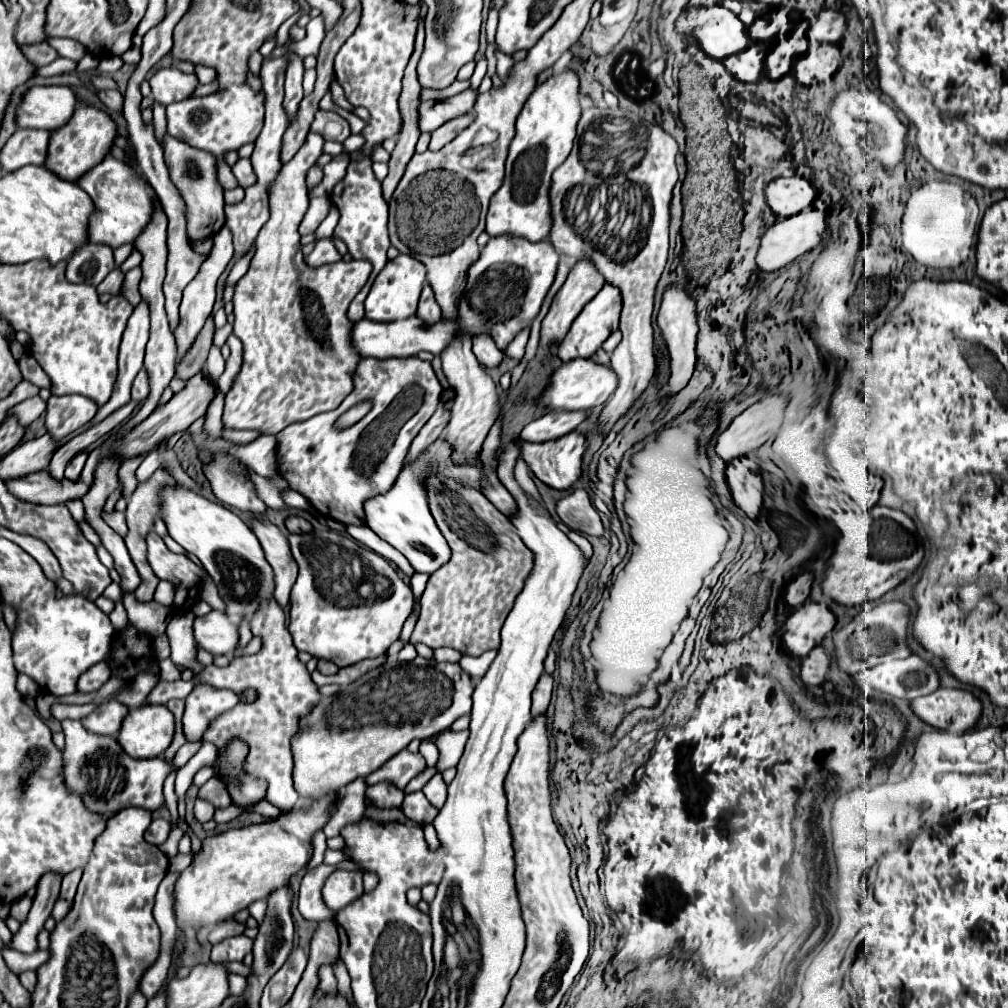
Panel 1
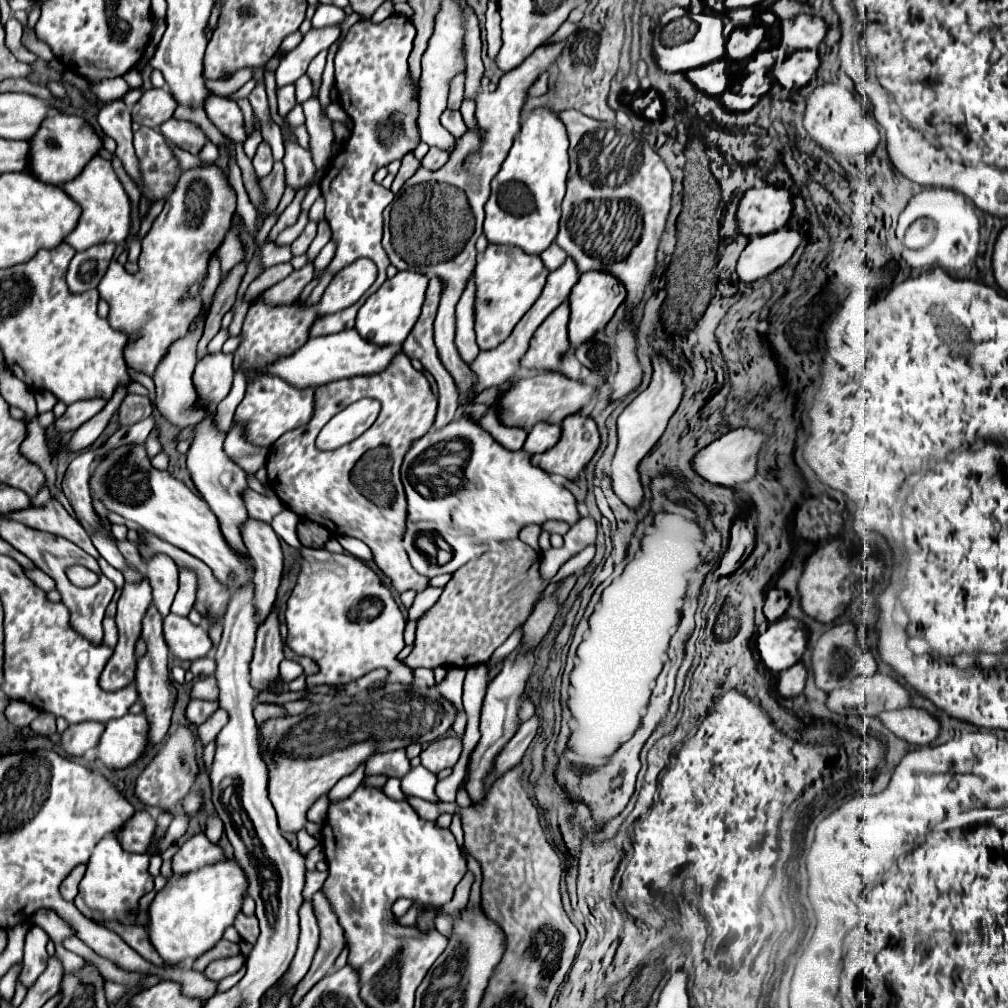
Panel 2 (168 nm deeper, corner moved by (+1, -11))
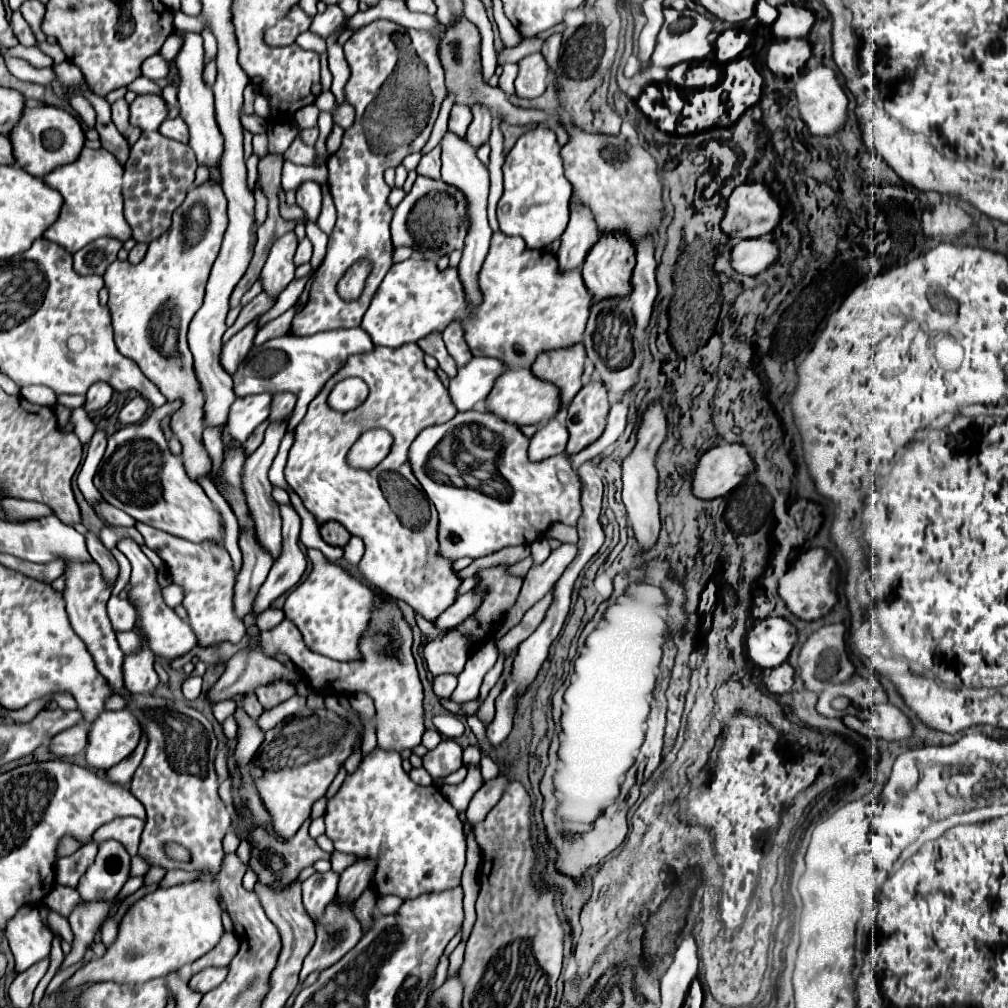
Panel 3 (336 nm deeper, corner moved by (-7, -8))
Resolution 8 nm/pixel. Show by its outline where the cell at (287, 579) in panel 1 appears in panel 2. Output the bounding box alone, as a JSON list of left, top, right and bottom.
[250,606,284,692]

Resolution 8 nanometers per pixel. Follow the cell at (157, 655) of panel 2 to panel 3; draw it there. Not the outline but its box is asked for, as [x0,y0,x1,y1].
[106,739,146,785]

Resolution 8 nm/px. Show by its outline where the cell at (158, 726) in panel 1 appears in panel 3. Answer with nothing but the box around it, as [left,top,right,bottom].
[86,711,140,769]

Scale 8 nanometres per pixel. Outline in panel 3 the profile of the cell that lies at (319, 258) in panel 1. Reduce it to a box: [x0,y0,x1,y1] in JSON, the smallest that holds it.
[222,293,272,343]

